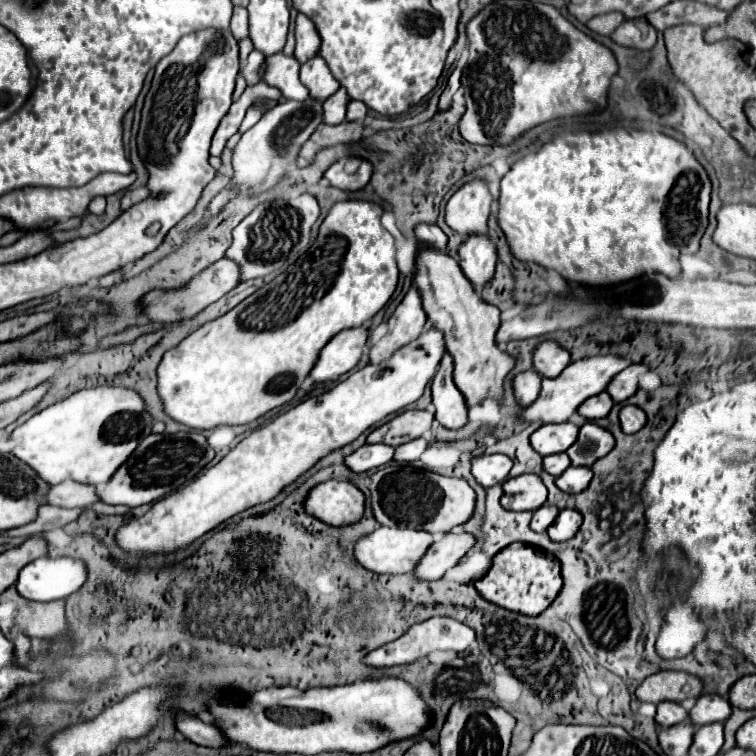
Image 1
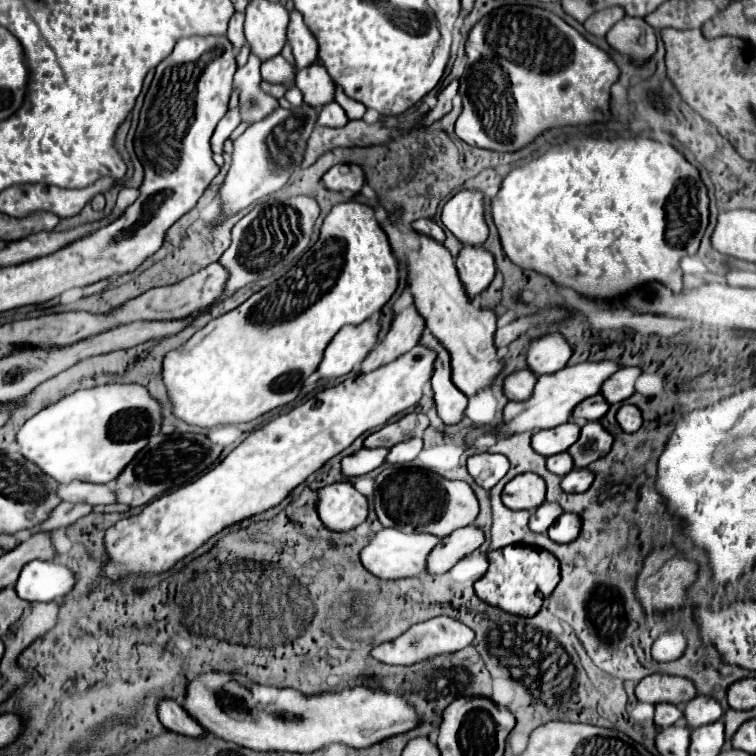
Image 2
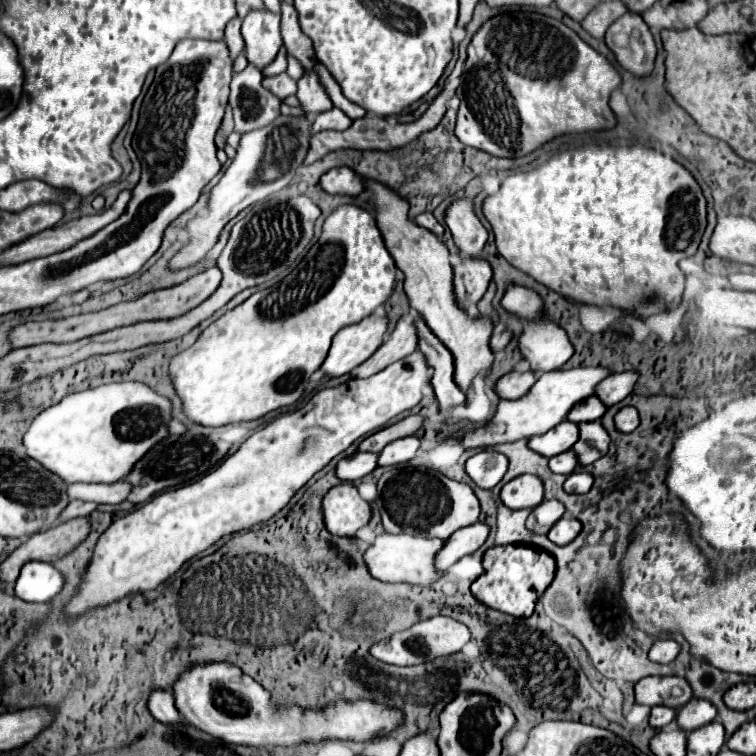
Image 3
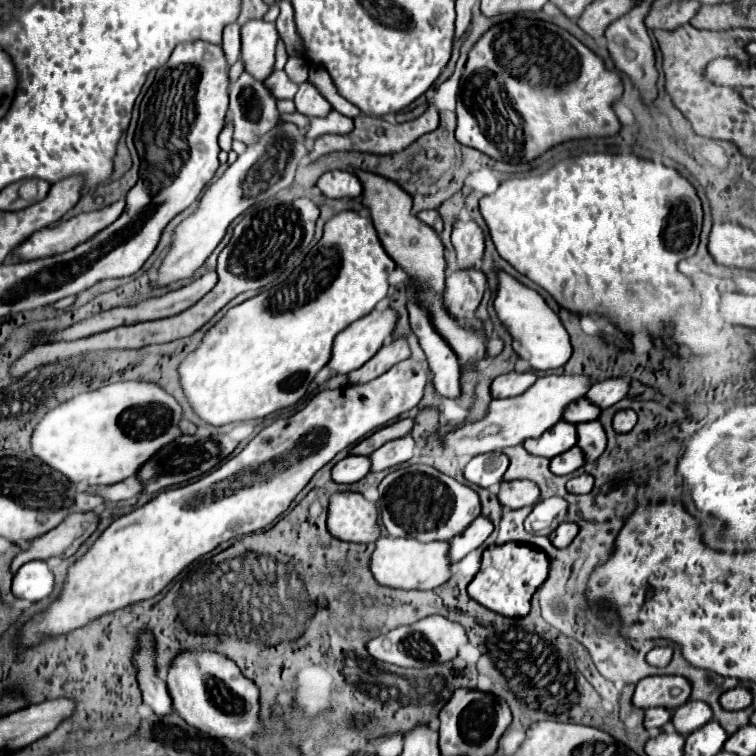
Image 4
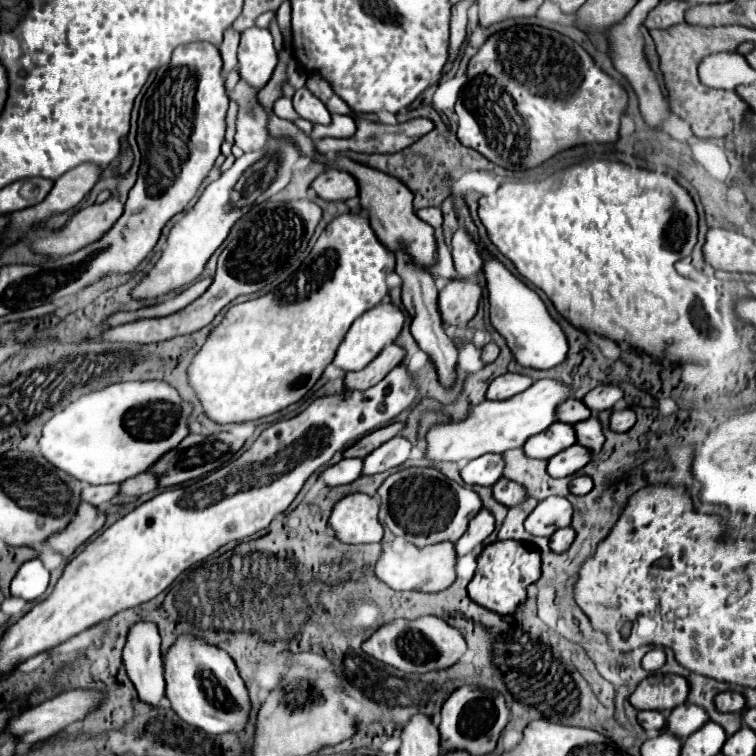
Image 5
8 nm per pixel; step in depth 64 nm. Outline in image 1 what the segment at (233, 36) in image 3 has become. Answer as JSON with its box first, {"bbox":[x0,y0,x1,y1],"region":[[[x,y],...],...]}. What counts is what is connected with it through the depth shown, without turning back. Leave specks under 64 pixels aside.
{"bbox":[230,6,248,42],"region":[[[238,6],[234,8],[234,16],[230,20],[230,32],[238,42],[248,36],[248,12],[246,12],[246,8],[238,8]]]}

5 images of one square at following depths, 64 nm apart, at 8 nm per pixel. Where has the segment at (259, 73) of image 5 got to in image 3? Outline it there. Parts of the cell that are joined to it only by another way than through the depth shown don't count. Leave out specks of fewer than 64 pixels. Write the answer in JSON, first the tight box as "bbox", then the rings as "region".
{"bbox":[242,10,282,70],"region":[[[268,10],[250,12],[242,22],[242,36],[244,36],[244,54],[250,64],[264,70],[278,54],[282,46],[280,36],[280,16]]]}

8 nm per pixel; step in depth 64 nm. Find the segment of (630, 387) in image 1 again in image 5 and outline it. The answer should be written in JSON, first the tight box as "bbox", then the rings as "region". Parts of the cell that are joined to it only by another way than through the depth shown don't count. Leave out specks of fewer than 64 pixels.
{"bbox":[584,386,622,412],"region":[[[596,386],[594,390],[590,390],[586,396],[584,396],[584,404],[594,412],[602,412],[602,410],[610,410],[614,408],[614,404],[622,398],[622,390],[618,386]]]}

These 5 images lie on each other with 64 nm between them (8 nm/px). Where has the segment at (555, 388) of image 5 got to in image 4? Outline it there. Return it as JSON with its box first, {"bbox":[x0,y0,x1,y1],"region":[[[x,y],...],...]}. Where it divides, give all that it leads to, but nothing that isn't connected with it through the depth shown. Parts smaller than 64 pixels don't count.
{"bbox":[440,374,592,458],"region":[[[556,374],[542,376],[524,394],[516,398],[492,400],[484,418],[464,424],[448,434],[442,434],[440,436],[442,448],[452,450],[456,456],[474,458],[476,454],[500,452],[508,446],[522,444],[528,438],[538,438],[546,430],[550,430],[556,422],[560,422],[564,408],[576,398],[586,396],[590,386],[592,386],[592,380],[588,376],[556,376]]]}

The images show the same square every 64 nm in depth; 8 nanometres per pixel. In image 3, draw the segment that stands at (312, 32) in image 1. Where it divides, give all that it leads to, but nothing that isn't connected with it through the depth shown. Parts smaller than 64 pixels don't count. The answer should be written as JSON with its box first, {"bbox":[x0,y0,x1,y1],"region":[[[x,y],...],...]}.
{"bbox":[280,2,316,70],"region":[[[282,2],[282,24],[280,24],[280,32],[282,32],[282,40],[284,40],[284,46],[286,46],[288,54],[294,56],[294,58],[298,58],[306,70],[312,70],[312,66],[316,64],[312,42],[300,30],[300,24],[298,24],[298,16],[296,16],[294,6],[290,6],[286,2]]]}

